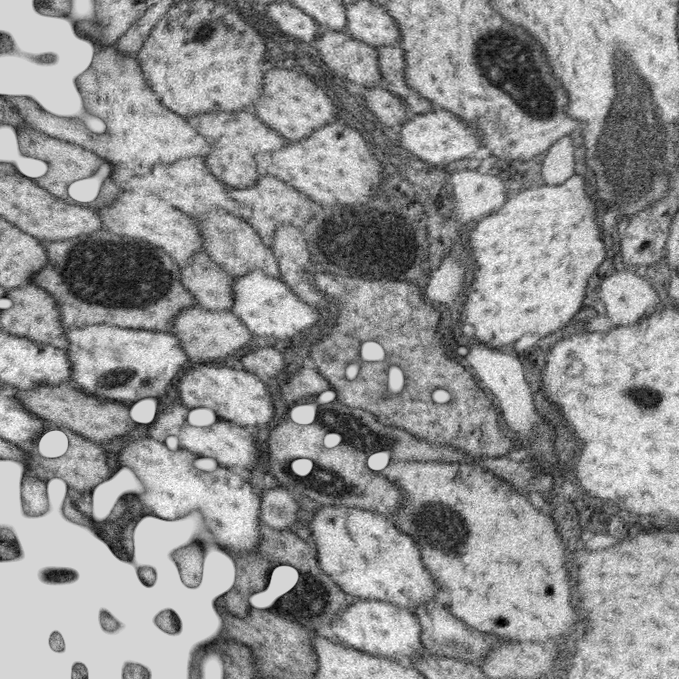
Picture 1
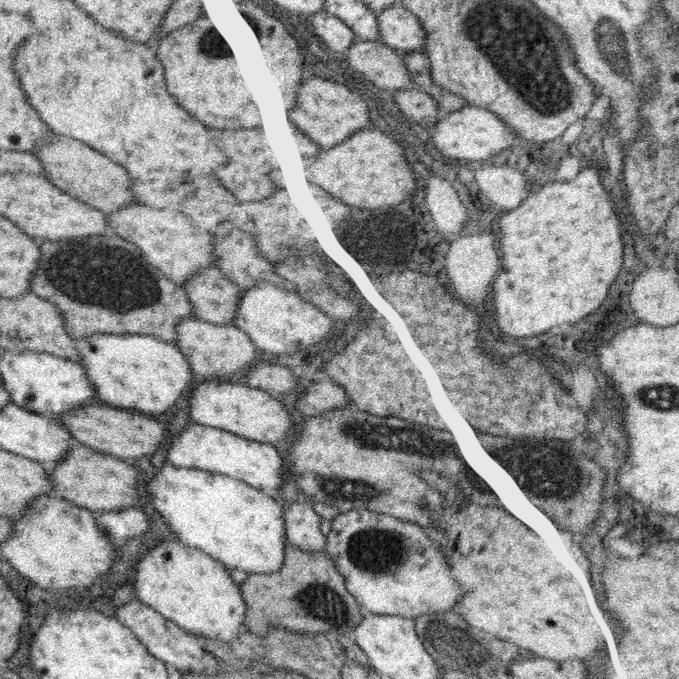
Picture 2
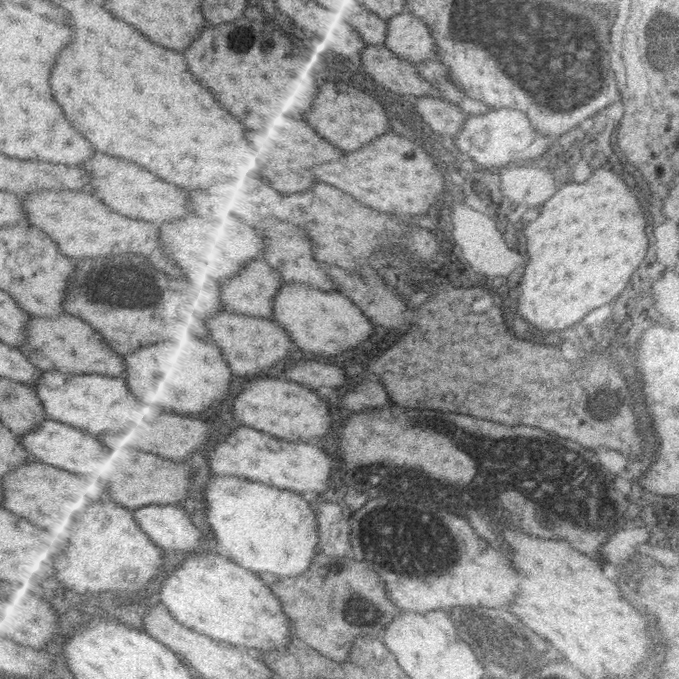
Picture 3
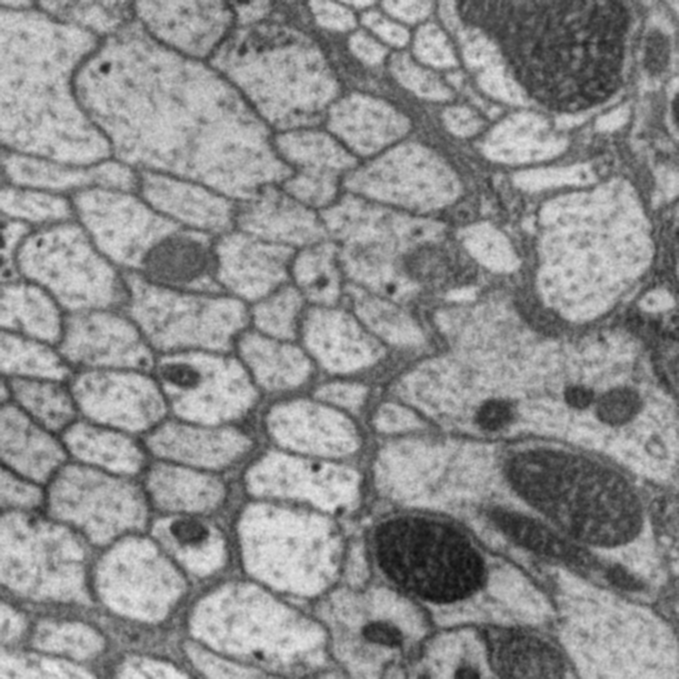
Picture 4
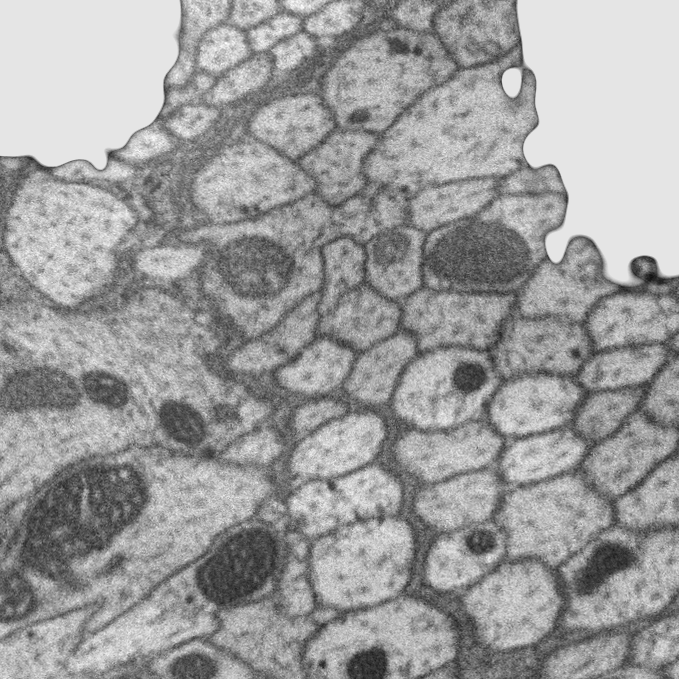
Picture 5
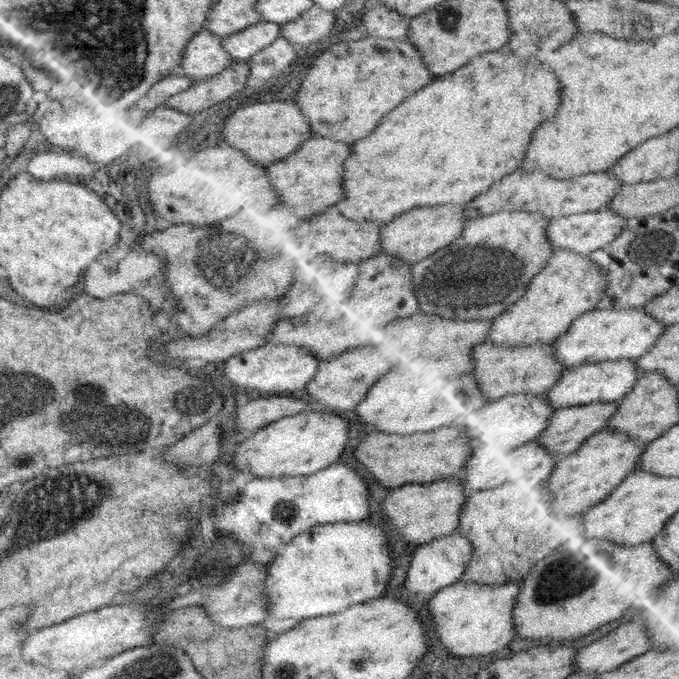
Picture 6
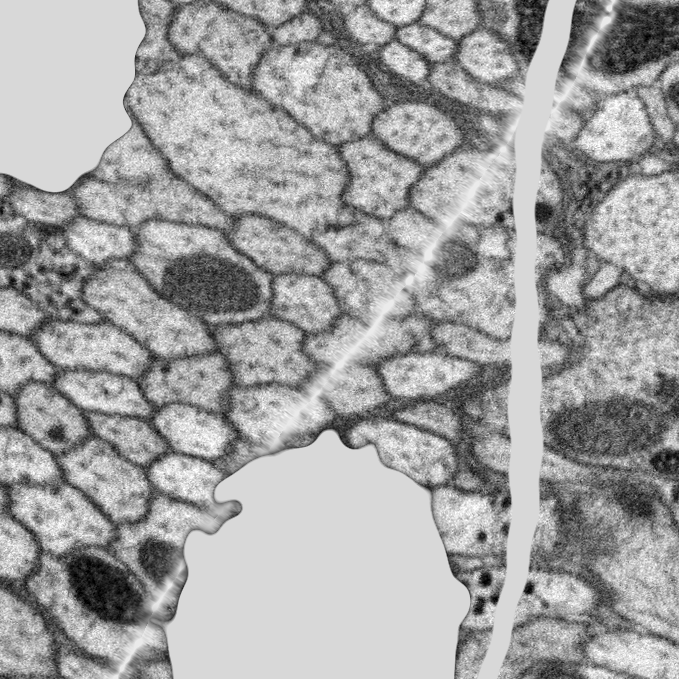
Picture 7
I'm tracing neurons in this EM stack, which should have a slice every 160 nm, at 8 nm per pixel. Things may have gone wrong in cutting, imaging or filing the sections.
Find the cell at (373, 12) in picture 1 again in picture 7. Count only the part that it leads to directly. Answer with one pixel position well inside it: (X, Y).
(484, 56)

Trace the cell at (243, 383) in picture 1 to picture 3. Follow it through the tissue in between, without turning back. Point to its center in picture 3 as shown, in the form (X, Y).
(290, 412)

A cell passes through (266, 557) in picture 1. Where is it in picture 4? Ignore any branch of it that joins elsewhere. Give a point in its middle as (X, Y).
(368, 630)

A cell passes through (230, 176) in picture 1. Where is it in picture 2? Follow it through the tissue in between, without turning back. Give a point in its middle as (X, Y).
(254, 153)

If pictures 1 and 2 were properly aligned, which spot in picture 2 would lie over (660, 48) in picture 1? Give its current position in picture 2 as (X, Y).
(650, 37)

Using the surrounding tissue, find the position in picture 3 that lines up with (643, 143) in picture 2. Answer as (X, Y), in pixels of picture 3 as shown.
(644, 141)

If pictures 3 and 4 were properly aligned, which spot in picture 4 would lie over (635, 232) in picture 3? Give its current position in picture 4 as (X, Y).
(626, 236)

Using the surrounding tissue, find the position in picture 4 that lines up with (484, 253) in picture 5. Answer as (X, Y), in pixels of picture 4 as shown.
(187, 267)

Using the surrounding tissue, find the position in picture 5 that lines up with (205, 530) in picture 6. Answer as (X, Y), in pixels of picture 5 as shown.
(216, 541)

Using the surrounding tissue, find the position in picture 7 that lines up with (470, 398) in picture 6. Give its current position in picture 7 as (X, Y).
(196, 396)

